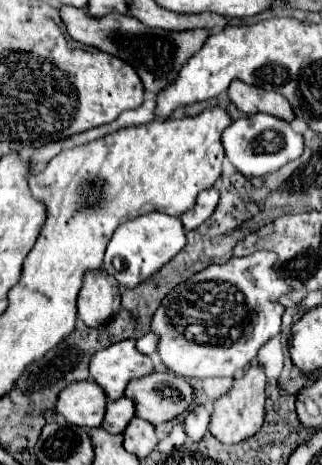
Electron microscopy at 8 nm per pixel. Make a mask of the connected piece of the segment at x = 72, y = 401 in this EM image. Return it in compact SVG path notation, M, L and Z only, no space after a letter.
M81 380L61 390L57 400L57 414L61 414L73 426L97 428L105 416L105 392L93 380Z

